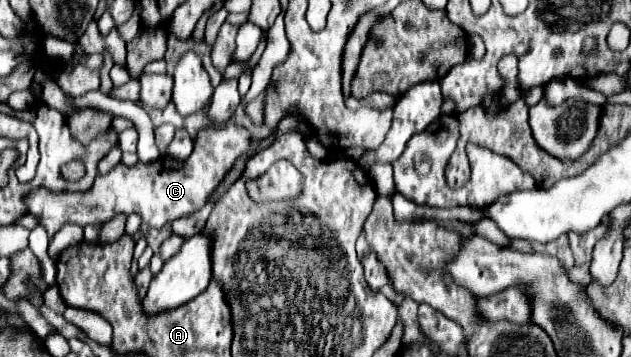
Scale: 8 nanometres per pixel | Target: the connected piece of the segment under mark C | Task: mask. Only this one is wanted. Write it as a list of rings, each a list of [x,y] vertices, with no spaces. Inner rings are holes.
[[[227,123],[221,129],[207,127],[199,133],[195,141],[195,149],[191,157],[185,161],[173,157],[161,157],[153,163],[137,163],[133,167],[119,163],[107,175],[97,175],[93,187],[85,193],[51,191],[45,187],[37,187],[25,195],[25,207],[27,213],[37,217],[39,225],[45,227],[49,239],[53,239],[53,235],[67,223],[77,223],[77,225],[89,225],[99,221],[105,223],[115,213],[127,213],[127,215],[139,213],[149,227],[159,229],[173,219],[187,217],[199,211],[239,155],[247,151],[257,153],[269,147],[271,143],[273,143],[271,137],[251,143],[247,129],[237,127],[233,123]]]

